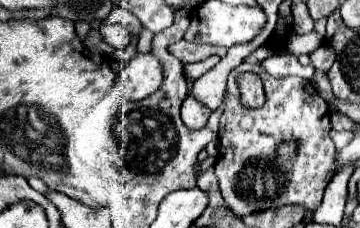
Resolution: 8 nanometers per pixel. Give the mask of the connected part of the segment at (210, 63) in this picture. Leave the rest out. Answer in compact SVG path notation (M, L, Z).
M212 55L212 57L208 57L206 61L184 65L184 73L186 73L186 77L190 77L190 79L198 79L198 77L202 77L206 71L210 71L218 61L220 61L220 57L218 57L218 55Z

